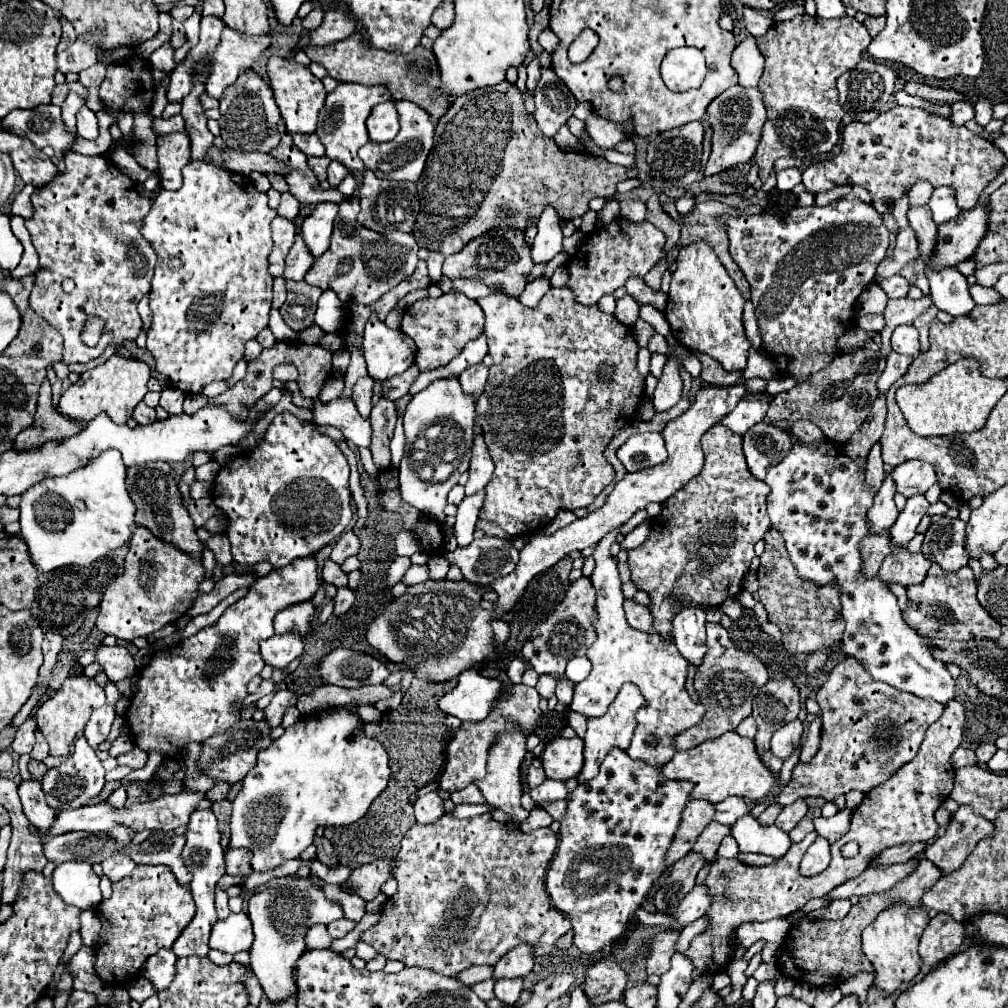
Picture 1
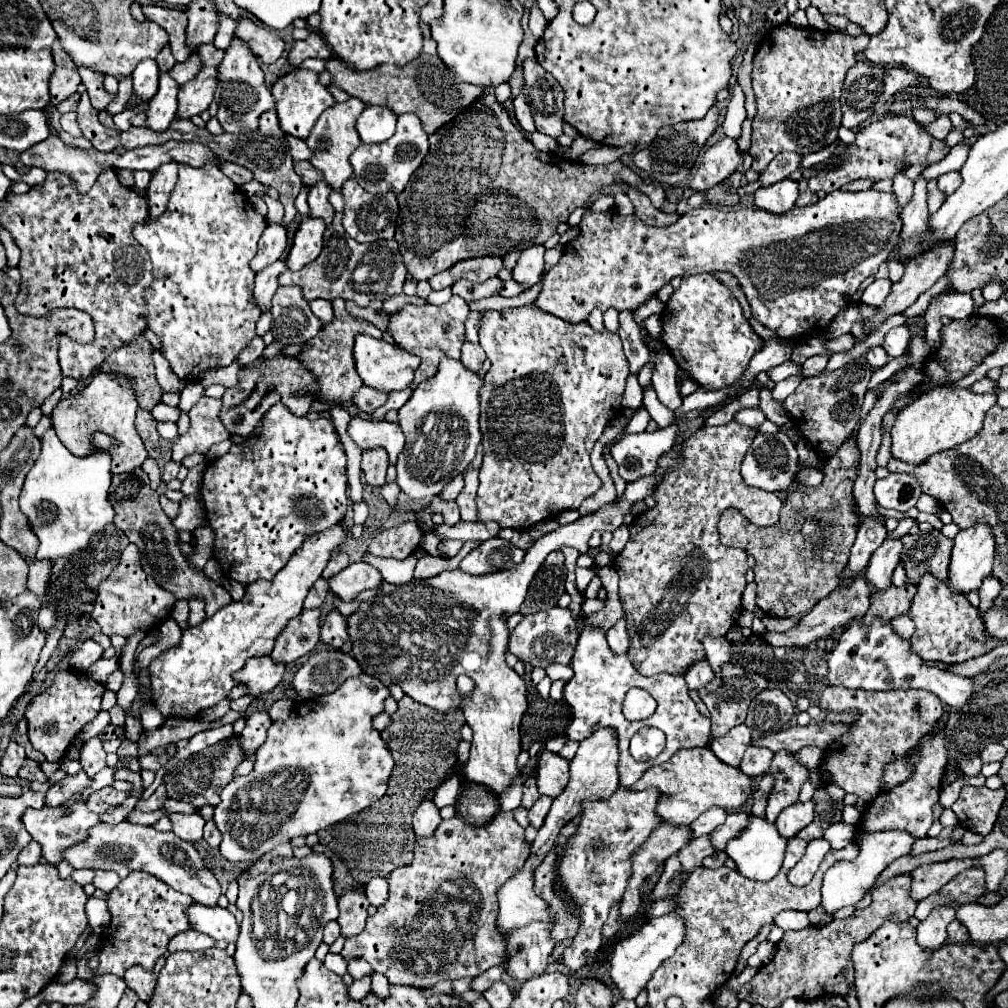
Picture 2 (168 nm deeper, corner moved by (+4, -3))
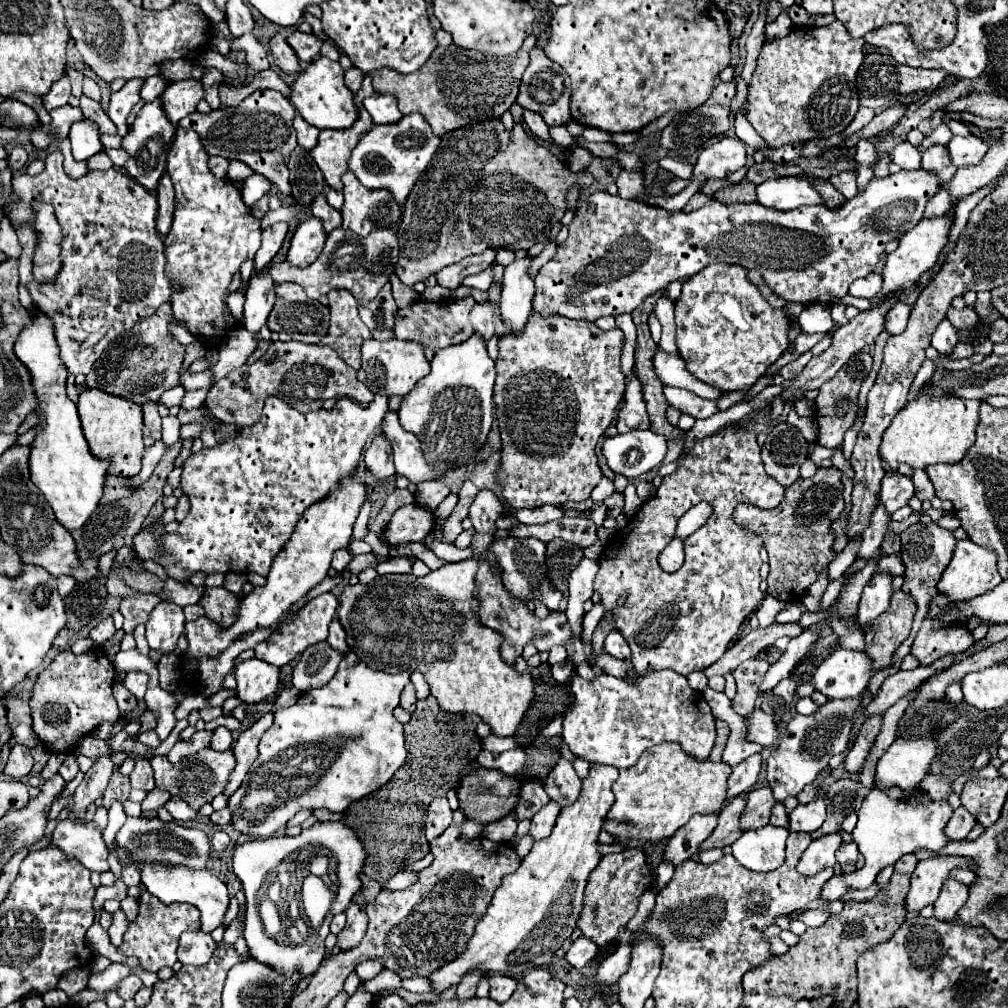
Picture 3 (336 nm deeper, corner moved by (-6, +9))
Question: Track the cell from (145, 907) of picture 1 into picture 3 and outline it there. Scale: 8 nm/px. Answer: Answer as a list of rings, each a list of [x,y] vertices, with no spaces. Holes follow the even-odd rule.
[[[144,883],[140,885],[140,911],[138,917],[130,923],[128,931],[124,933],[124,941],[118,947],[118,953],[124,957],[138,957],[144,969],[158,971],[160,967],[172,967],[176,963],[176,949],[178,937],[182,931],[196,931],[200,929],[200,911],[186,903],[170,903],[164,905],[158,897],[150,895]]]

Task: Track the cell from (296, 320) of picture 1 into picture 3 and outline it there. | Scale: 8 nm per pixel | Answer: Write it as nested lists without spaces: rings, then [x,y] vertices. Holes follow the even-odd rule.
[[[280,283],[276,287],[276,303],[268,317],[272,331],[286,331],[296,341],[316,343],[328,333],[330,311],[318,301],[310,301],[296,283]]]

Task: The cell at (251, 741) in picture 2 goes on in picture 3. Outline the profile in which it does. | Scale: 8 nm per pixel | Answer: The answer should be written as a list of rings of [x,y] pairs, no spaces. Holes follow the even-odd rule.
[[[264,713],[252,727],[248,727],[246,731],[240,733],[238,741],[234,743],[234,755],[236,755],[236,761],[238,763],[236,763],[236,769],[232,771],[230,783],[224,789],[226,795],[232,795],[240,787],[240,783],[242,783],[248,767],[258,757],[258,741],[264,735],[264,731],[272,725],[272,721],[274,721],[274,715],[272,713]]]

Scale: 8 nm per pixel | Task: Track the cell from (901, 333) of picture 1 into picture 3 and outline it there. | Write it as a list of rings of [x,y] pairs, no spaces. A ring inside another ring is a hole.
[[[898,301],[890,311],[888,311],[888,317],[886,317],[886,331],[890,335],[900,335],[906,325],[908,325],[908,317],[910,317],[910,307],[904,303],[904,301]]]

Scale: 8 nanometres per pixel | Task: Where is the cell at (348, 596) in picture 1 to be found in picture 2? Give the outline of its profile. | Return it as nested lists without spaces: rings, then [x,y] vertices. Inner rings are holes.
[[[336,609],[326,617],[324,625],[322,625],[322,643],[340,649],[346,641],[348,641],[348,633],[346,633],[346,617],[342,617]]]

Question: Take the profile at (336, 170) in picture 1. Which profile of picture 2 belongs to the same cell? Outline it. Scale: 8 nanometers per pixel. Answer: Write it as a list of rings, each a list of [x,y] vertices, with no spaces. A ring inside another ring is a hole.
[[[320,181],[318,185],[314,185],[310,189],[310,193],[308,193],[308,207],[310,207],[308,217],[318,217],[326,225],[330,225],[332,217],[334,217],[334,209],[328,203],[328,195],[330,195],[330,187],[324,181]]]

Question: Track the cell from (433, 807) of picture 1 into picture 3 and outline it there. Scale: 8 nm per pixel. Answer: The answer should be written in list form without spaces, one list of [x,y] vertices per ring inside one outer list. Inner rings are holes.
[[[436,797],[436,799],[428,805],[428,811],[426,811],[424,831],[426,831],[428,841],[430,841],[432,837],[438,837],[450,823],[452,823],[452,809],[450,809],[450,805],[448,805],[448,799],[446,799],[446,797]]]

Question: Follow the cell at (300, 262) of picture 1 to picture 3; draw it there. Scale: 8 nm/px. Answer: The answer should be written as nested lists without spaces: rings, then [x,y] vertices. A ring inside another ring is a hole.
[[[268,267],[254,271],[246,291],[244,303],[244,327],[252,333],[258,333],[260,327],[268,321],[268,315],[276,301],[276,285],[268,273]]]

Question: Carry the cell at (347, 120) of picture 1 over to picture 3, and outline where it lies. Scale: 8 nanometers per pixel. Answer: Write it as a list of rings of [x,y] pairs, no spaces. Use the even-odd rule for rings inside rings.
[[[364,77],[362,89],[354,95],[356,109],[358,109],[358,119],[354,121],[354,125],[348,129],[324,129],[324,131],[320,131],[318,145],[310,151],[316,165],[324,173],[326,183],[336,191],[342,191],[340,177],[342,177],[342,173],[348,171],[348,159],[350,159],[352,149],[356,147],[360,137],[374,127],[372,119],[368,117],[368,111],[362,105],[364,97],[368,97],[372,93],[374,93],[374,89],[370,83],[370,77]]]

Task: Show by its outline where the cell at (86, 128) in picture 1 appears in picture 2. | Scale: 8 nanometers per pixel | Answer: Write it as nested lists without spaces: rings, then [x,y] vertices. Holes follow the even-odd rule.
[[[66,113],[60,117],[60,127],[62,131],[70,133],[72,137],[82,137],[80,129],[78,129],[78,123],[76,123],[76,113]]]

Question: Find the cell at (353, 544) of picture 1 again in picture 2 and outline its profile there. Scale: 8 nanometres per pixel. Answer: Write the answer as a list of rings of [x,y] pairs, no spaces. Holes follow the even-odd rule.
[[[336,553],[330,561],[328,561],[328,565],[326,565],[326,569],[324,569],[324,579],[330,579],[330,577],[334,577],[336,573],[340,573],[344,567],[348,567],[348,555],[346,553]]]

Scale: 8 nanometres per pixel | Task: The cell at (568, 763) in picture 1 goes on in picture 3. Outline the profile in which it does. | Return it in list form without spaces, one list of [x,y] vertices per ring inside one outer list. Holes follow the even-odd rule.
[[[560,757],[558,763],[550,769],[544,789],[550,795],[550,799],[558,801],[560,807],[566,807],[576,801],[576,795],[580,795],[580,777],[576,775],[572,761]]]

